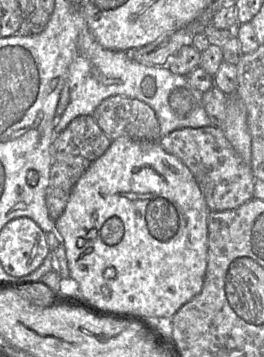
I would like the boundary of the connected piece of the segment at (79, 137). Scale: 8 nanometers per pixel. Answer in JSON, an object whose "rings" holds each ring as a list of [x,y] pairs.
{"rings":[[[91,115],[76,117],[54,137],[51,143],[49,185],[46,189],[46,206],[51,219],[56,221],[62,215],[76,182],[89,166],[107,151],[111,142]]]}

